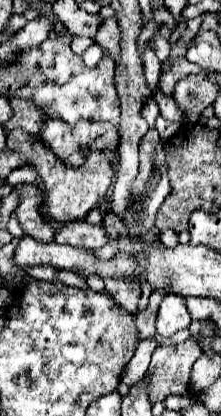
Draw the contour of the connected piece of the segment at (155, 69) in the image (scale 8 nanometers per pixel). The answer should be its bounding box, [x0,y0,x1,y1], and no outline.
[143,45,161,93]

